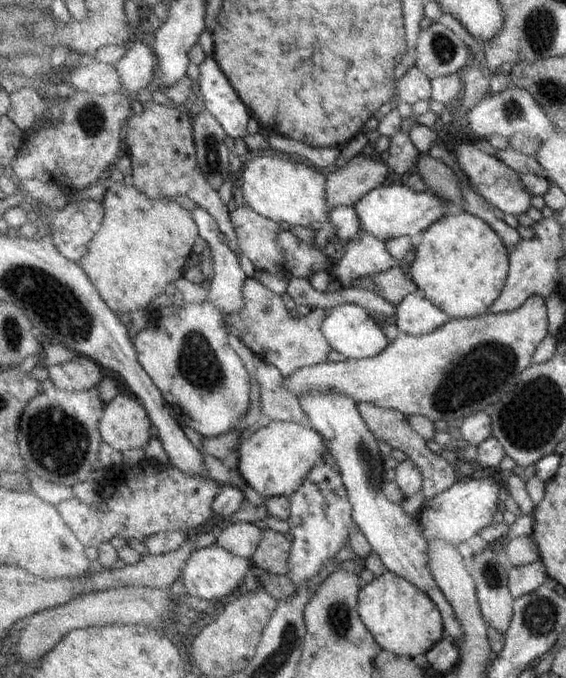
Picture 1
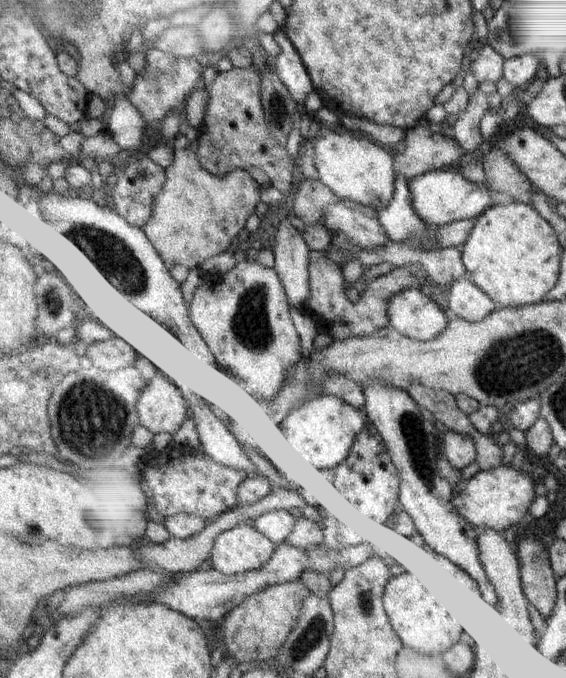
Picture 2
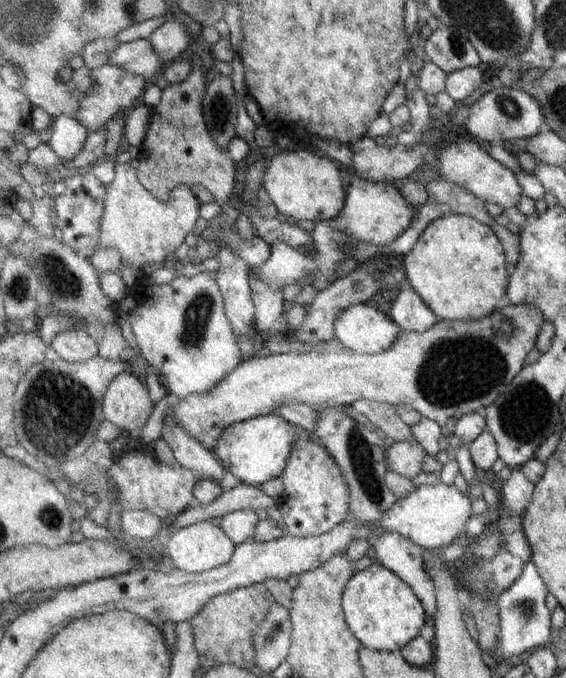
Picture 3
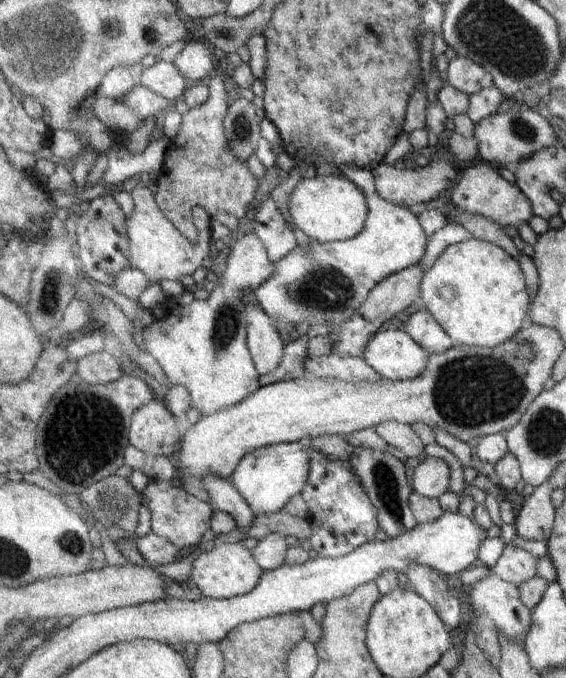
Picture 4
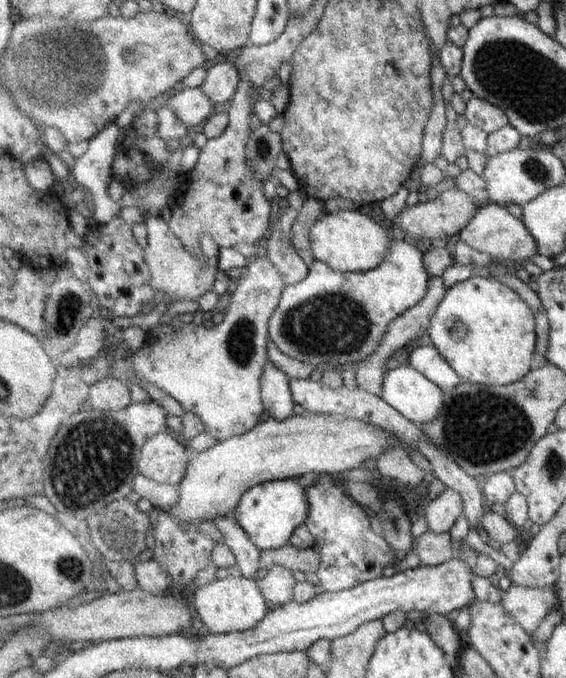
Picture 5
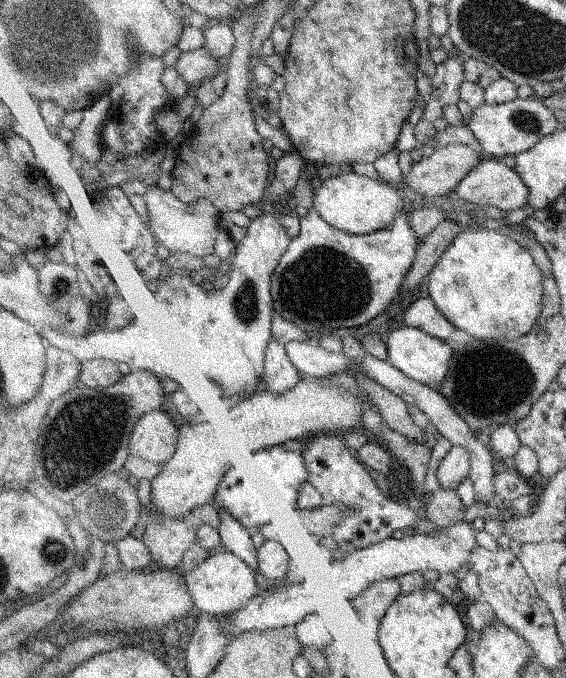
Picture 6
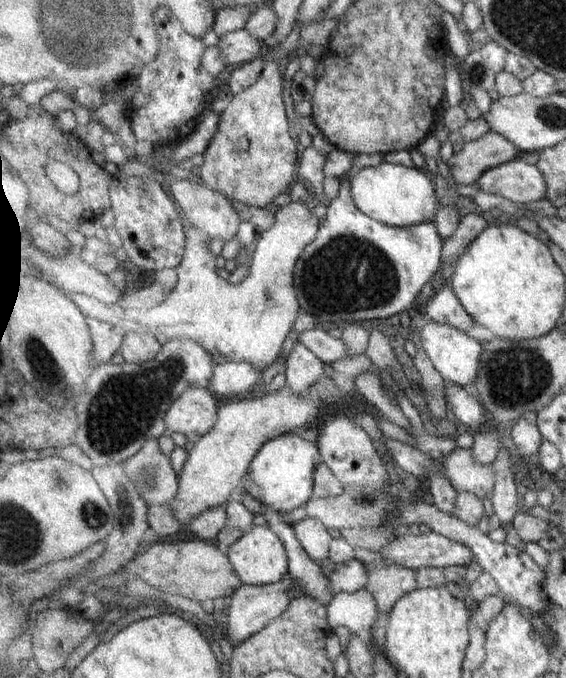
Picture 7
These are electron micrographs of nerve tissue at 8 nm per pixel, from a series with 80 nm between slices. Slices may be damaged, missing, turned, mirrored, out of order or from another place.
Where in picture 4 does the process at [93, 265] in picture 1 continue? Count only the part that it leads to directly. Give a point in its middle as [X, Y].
[158, 248]

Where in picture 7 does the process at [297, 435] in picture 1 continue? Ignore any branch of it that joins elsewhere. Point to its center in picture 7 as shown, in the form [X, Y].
[282, 478]

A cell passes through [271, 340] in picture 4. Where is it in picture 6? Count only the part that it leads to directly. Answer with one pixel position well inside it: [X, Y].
[280, 375]

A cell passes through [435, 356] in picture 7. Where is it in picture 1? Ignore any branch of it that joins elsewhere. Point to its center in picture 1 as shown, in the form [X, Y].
[349, 329]

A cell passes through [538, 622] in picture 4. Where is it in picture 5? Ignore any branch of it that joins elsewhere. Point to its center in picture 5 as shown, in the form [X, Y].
[563, 656]

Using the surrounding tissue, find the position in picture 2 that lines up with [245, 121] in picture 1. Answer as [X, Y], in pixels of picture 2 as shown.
[310, 92]

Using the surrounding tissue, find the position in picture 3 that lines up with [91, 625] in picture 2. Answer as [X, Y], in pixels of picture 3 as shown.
[47, 628]

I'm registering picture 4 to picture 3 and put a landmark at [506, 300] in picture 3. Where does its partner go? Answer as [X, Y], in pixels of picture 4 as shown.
[526, 324]

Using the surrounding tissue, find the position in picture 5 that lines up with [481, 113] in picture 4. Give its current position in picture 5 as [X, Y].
[496, 153]

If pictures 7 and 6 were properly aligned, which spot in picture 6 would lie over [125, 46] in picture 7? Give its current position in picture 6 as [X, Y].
[93, 65]

